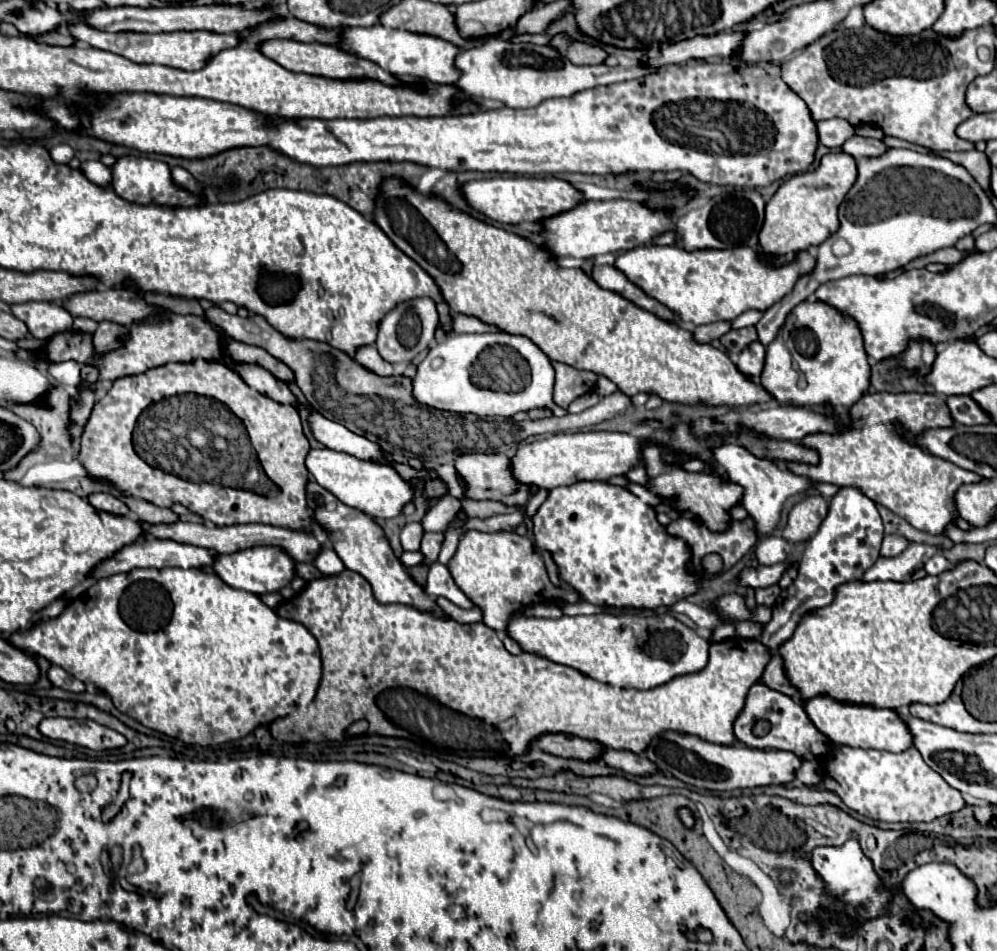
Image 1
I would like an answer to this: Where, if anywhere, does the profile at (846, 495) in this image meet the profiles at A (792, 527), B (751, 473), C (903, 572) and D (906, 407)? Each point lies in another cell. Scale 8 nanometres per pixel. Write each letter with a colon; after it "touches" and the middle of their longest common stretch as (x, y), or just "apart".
A: touches (821, 522)
B: touches (835, 494)
C: touches (869, 567)
D: touches (861, 491)

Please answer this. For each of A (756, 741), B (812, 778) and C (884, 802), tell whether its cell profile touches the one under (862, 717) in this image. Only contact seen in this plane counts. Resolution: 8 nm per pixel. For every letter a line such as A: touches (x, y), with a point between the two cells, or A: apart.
A: touches (814, 724)
B: apart
C: touches (872, 748)

